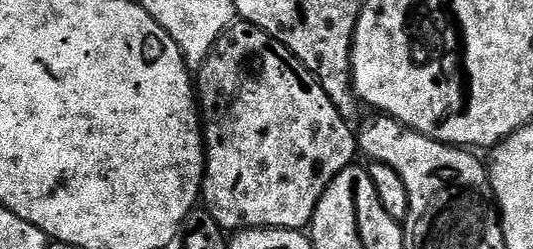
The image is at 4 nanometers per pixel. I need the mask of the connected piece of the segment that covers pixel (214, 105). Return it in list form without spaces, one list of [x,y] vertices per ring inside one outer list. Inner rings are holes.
[[[238,20],[217,40],[205,66],[196,74],[195,92],[205,135],[203,201],[210,205],[206,206],[221,222],[222,230],[304,230],[335,175],[354,164],[353,156],[359,153],[350,122],[339,115],[315,74],[267,31]]]

